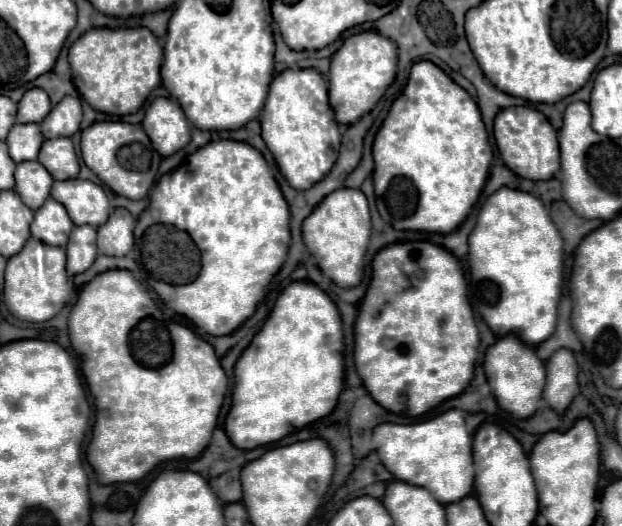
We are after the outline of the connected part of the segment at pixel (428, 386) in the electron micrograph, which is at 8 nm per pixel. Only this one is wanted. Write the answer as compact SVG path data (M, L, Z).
M397 242L381 248L373 258L373 276L359 304L355 330L355 368L367 392L391 412L421 416L439 402L461 394L473 378L479 332L467 297L467 283L459 260L433 242Z

